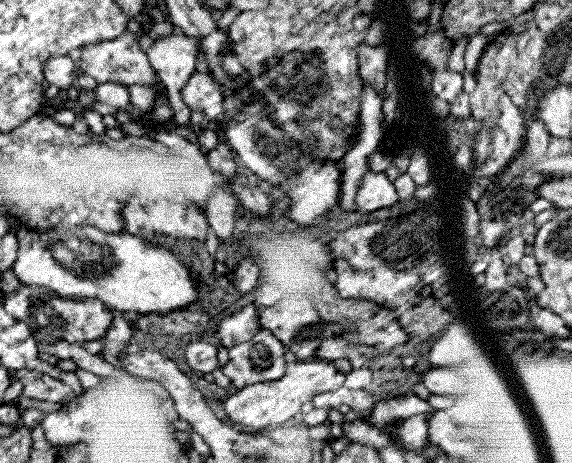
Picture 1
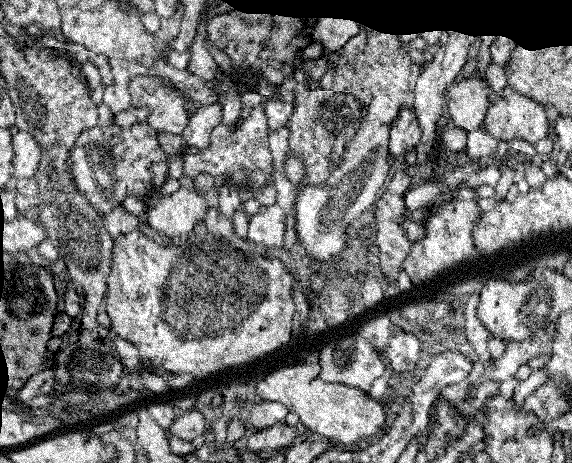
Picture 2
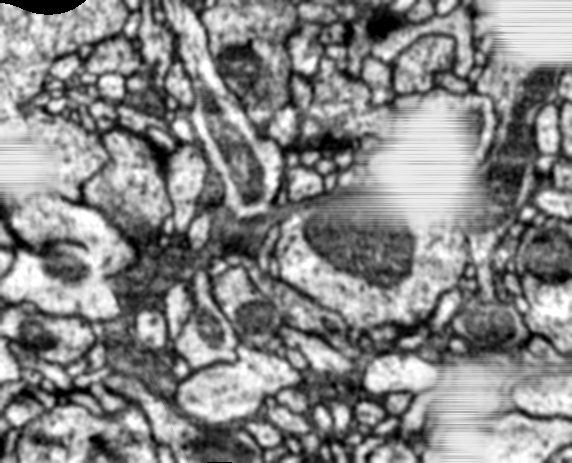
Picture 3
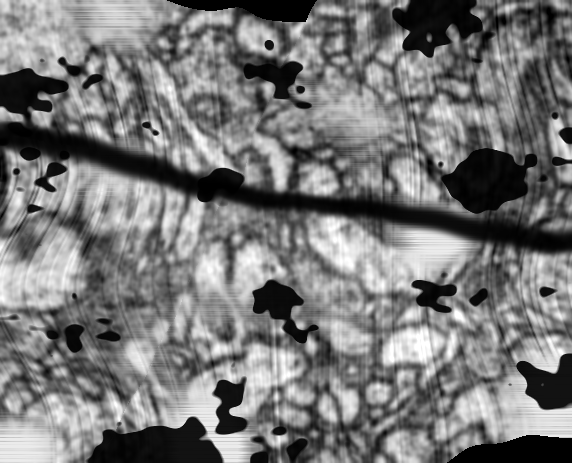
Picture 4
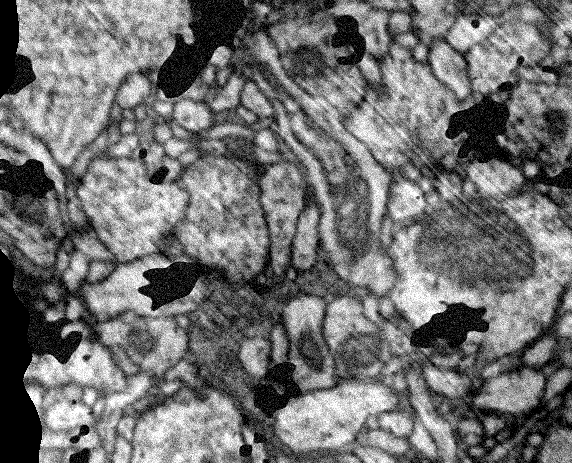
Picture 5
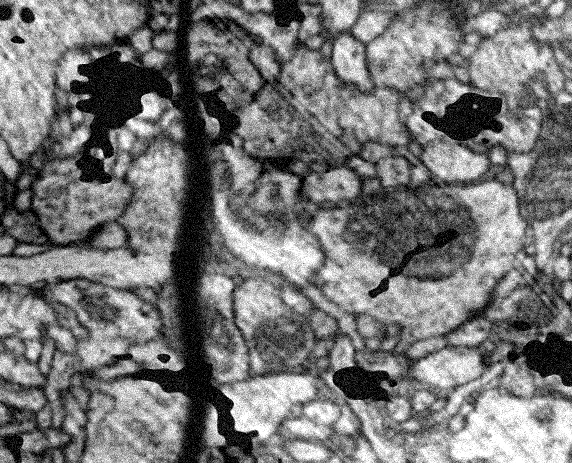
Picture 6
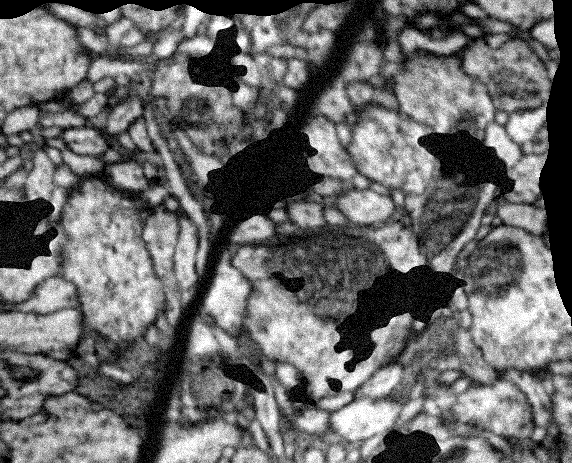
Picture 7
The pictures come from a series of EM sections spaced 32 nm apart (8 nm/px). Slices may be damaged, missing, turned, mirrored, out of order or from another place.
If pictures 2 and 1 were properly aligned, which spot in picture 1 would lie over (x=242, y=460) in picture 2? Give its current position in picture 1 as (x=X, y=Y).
(x=375, y=413)

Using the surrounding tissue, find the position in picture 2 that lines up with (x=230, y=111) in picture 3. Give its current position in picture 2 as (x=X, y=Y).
(x=351, y=155)

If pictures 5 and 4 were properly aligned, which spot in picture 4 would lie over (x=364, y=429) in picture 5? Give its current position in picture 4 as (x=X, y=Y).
(x=269, y=402)

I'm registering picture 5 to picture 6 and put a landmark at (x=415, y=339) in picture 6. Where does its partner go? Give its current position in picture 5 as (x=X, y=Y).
(x=486, y=361)

